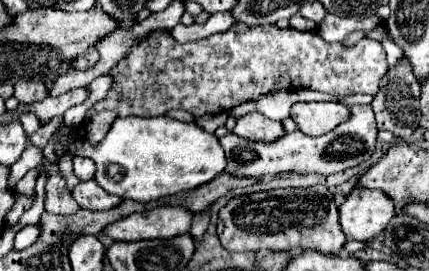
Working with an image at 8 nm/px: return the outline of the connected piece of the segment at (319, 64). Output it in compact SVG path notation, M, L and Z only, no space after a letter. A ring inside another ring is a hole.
M234 23L232 29L224 33L210 35L206 39L180 45L168 31L154 31L144 39L140 45L132 47L128 57L124 57L110 73L114 75L112 89L108 91L106 99L102 99L96 107L98 111L116 111L120 117L138 115L138 117L156 117L164 115L170 109L184 109L196 117L222 113L240 103L254 101L260 95L272 91L286 91L286 89L314 89L332 93L338 97L354 95L354 93L368 93L376 95L378 83L388 71L386 53L380 43L372 39L362 39L356 47L346 49L342 43L326 43L316 31L296 31L292 27L280 29L278 25L264 25L264 27L248 27Z

